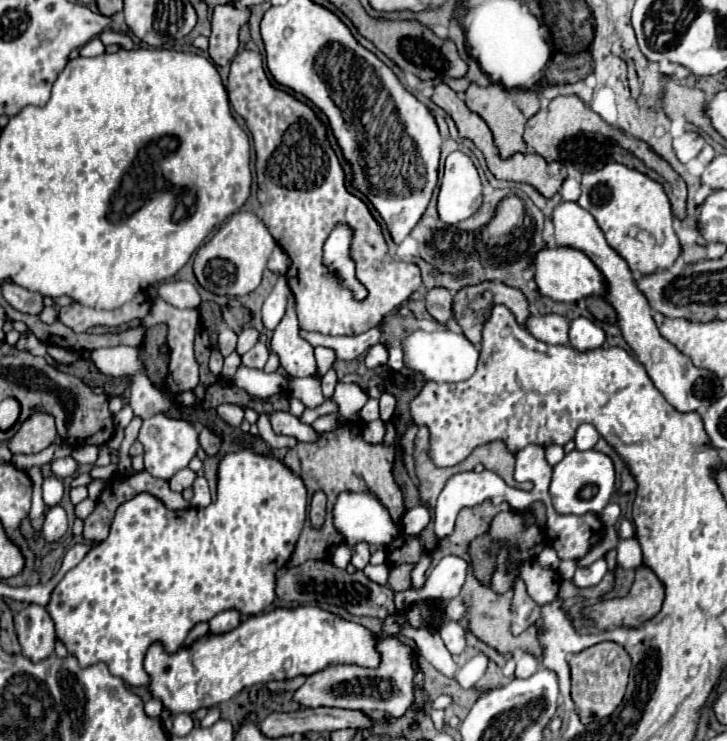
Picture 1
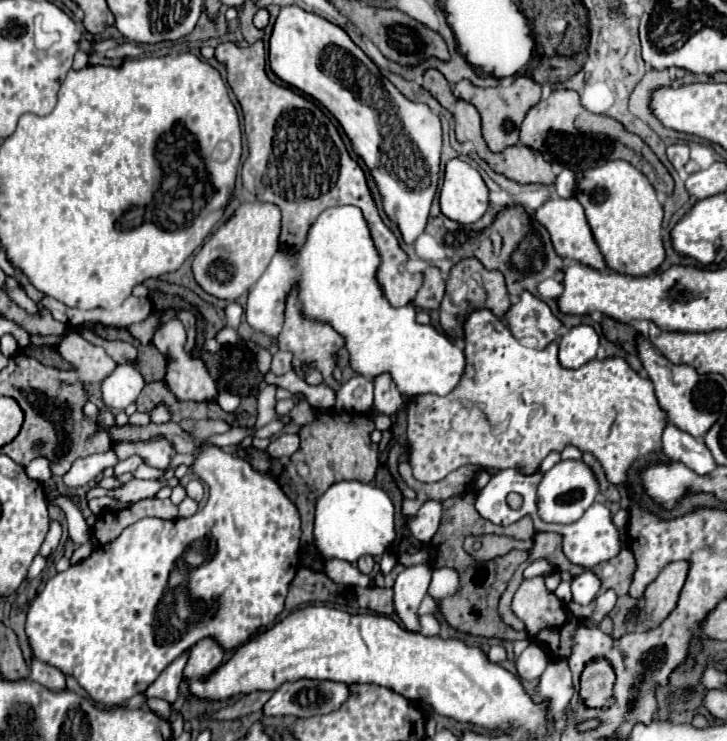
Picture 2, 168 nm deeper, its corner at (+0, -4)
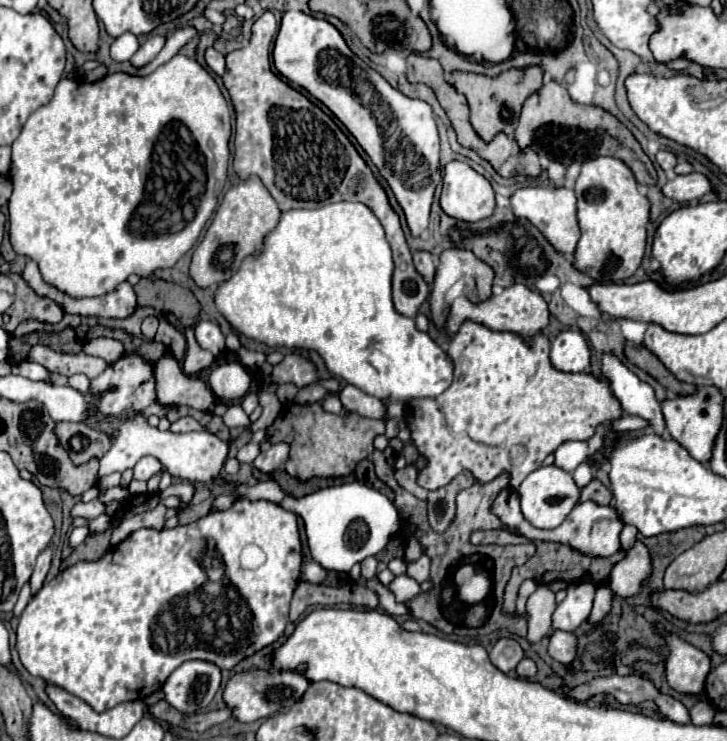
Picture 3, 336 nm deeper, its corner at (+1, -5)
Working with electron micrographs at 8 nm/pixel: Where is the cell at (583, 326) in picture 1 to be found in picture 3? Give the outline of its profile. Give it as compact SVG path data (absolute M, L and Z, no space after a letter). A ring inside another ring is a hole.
M563 330L551 344L551 364L561 372L583 372L589 366L589 346L581 332Z

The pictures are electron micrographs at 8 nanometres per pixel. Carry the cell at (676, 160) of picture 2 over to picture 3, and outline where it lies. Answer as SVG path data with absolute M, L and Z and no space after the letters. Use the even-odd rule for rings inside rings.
M665 150L657 152L657 164L665 170L665 174L667 174L669 178L675 176L675 174L673 174L673 168L675 168L675 164L677 164L677 158L675 158L671 152L665 152Z

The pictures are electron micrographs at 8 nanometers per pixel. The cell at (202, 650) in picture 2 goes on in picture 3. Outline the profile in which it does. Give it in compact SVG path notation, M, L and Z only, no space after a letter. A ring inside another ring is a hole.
M189 660L181 664L163 684L165 700L183 714L205 710L221 684L221 670L209 662Z

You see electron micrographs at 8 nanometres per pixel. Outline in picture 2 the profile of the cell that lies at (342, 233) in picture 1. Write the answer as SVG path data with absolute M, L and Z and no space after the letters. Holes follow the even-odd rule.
M352 205L330 207L312 225L306 245L300 249L300 253L290 255L288 251L278 251L272 257L264 275L250 289L248 303L246 303L246 319L248 319L250 327L264 331L272 337L278 337L278 333L282 331L282 323L284 323L286 297L288 297L292 285L298 283L300 301L304 305L306 315L332 323L332 327L344 335L346 349L350 351L350 365L356 373L360 373L364 377L368 377L368 375L376 377L376 375L388 371L392 375L394 383L398 385L400 393L404 393L408 397L422 395L422 393L434 393L434 395L450 393L458 385L458 381L464 373L464 365L466 365L464 351L454 341L450 341L444 333L436 331L432 325L418 325L414 319L416 311L412 305L398 307L398 309L392 307L384 299L384 295L378 287L378 281L376 281L378 265L380 265L380 257L372 243L372 237L370 237L366 221L362 217L362 211Z

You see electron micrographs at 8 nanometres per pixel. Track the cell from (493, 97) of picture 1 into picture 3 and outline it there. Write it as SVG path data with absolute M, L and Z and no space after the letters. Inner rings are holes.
M529 66L523 70L509 68L501 72L497 78L489 78L483 74L469 74L469 72L451 72L449 82L457 88L457 92L461 92L467 98L471 110L471 126L475 128L475 132L485 142L491 142L493 136L499 132L513 138L513 132L519 122L521 106L529 94L541 88L541 76L543 76L541 66Z

